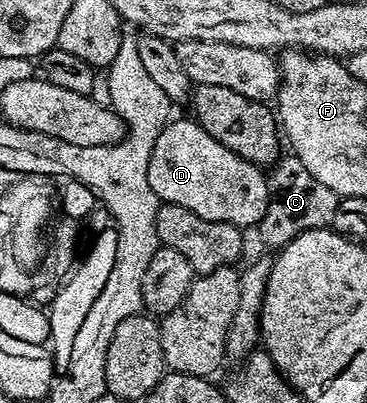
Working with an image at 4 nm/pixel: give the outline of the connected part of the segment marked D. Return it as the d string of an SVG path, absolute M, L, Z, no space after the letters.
M177 118L162 127L148 160L148 184L152 184L152 192L156 192L159 203L188 208L188 212L196 212L196 216L204 216L204 220L227 222L239 228L257 227L270 199L270 183L263 167L254 165L220 144L198 121Z

